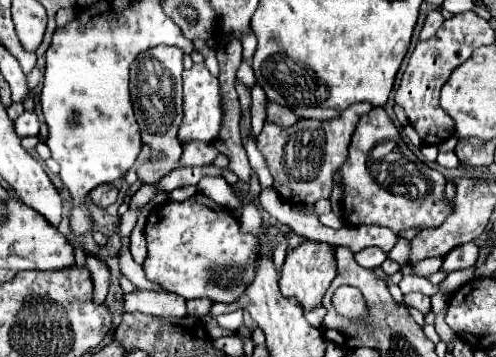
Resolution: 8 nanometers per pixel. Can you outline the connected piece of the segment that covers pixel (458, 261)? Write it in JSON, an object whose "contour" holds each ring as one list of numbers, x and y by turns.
{"contour":[[467,243,461,247,455,247,451,253,447,253,445,261,443,261,443,269,447,273,455,271,455,269,467,269,473,267,477,261,477,253,479,253,479,245,477,243]]}

